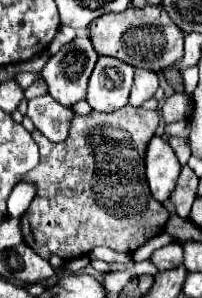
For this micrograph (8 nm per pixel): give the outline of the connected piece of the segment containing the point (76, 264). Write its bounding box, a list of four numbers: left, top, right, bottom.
[64,256,90,274]

